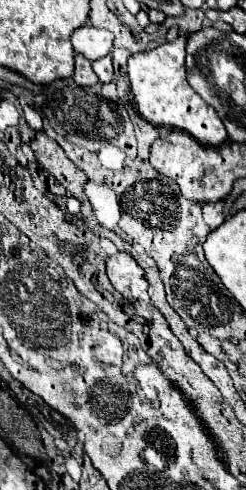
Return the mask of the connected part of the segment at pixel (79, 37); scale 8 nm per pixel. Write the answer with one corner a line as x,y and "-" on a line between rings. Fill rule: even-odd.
85,24
71,34
71,44
73,44
75,52
83,54
87,60
93,62
111,52
113,34
109,30
101,30
91,24

